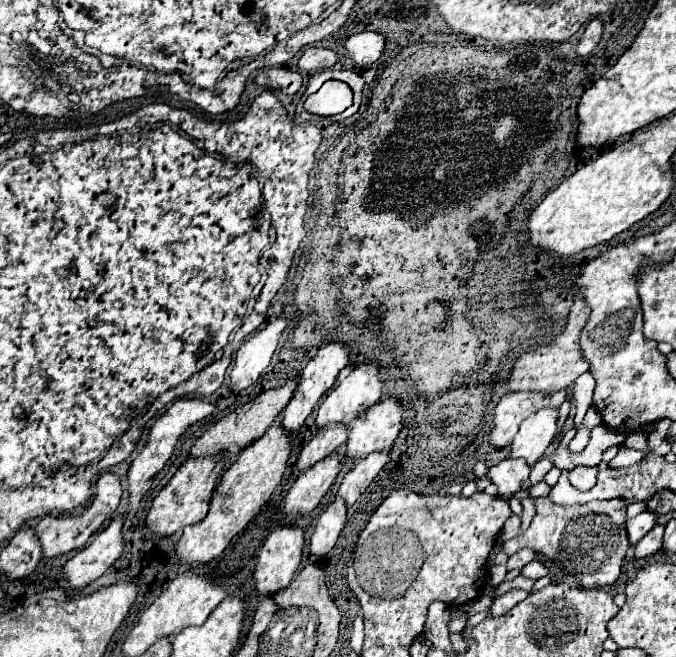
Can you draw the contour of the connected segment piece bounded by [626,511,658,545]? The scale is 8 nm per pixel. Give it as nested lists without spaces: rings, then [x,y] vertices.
[[[642,511],[640,515],[636,515],[634,519],[626,521],[626,531],[628,531],[628,541],[632,545],[636,545],[636,541],[640,541],[640,537],[644,537],[654,525],[656,525],[656,515],[650,511]]]

